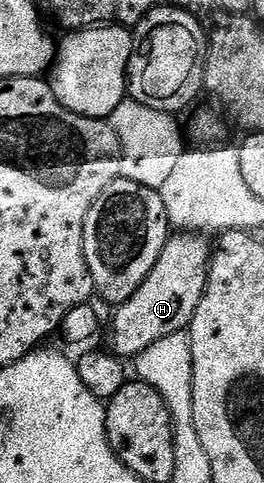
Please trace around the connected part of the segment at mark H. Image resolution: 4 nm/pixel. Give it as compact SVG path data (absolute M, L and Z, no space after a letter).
M199 232L169 237L162 256L158 256L158 264L154 264L150 276L146 276L142 288L138 288L130 300L119 303L111 315L112 335L106 346L117 358L134 360L146 352L154 340L162 340L162 336L179 334L191 327L194 312L198 312L198 304L202 304L202 296L208 287L208 271L214 253L213 243L208 241Z

